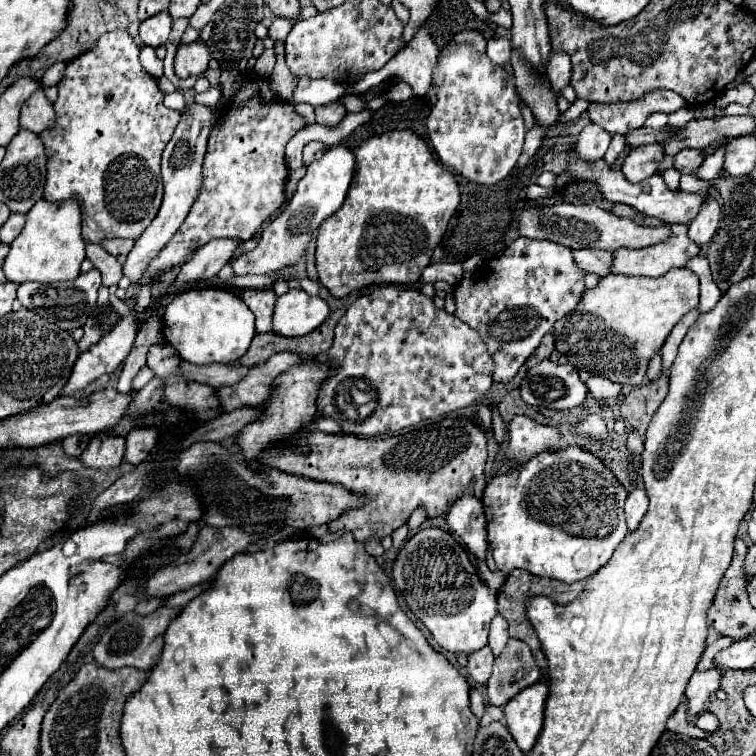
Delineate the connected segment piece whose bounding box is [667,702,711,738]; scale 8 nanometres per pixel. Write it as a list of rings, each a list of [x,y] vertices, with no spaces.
[[[681,702],[679,708],[673,712],[673,716],[667,720],[667,730],[679,732],[679,734],[687,734],[687,736],[693,736],[693,738],[707,738],[707,736],[711,736],[709,732],[701,730],[699,726],[687,722],[687,706],[685,706],[685,702]]]

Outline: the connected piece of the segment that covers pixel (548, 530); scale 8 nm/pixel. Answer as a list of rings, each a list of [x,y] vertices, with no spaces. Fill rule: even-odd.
[[[579,446],[563,448],[557,452],[541,452],[515,472],[495,476],[483,492],[483,508],[487,516],[489,544],[493,548],[497,568],[505,576],[509,576],[511,570],[521,568],[565,584],[589,578],[603,564],[607,564],[627,534],[623,516],[625,498],[627,492],[619,480],[603,466],[599,458],[591,456]]]

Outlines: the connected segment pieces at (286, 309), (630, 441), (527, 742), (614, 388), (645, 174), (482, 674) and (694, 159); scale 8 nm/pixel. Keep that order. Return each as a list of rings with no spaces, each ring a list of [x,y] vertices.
[[[293,288],[277,298],[273,332],[283,336],[305,336],[321,326],[327,314],[329,306],[325,300],[309,296],[301,288]]]
[[[631,430],[631,432],[627,434],[625,444],[627,444],[627,450],[629,450],[631,454],[635,454],[635,456],[639,456],[641,450],[643,450],[643,438],[639,436],[637,430]]]
[[[545,684],[529,686],[521,690],[521,694],[517,694],[503,710],[507,718],[507,728],[525,754],[533,748],[543,728],[547,694],[549,688]]]
[[[591,376],[585,384],[587,384],[589,392],[591,392],[595,398],[599,398],[599,400],[603,400],[603,398],[617,398],[619,392],[621,392],[621,384],[609,382],[609,380],[597,378],[597,376]]]
[[[645,144],[633,148],[623,162],[623,174],[631,182],[641,182],[659,172],[659,164],[665,156],[663,144]]]
[[[489,646],[469,654],[469,664],[467,664],[467,672],[469,676],[479,682],[479,684],[485,684],[491,676],[491,670],[493,670],[493,654],[489,650]]]
[[[685,148],[675,156],[675,168],[681,174],[697,176],[697,166],[701,166],[701,162],[703,162],[703,154],[699,150],[691,150],[691,148]]]

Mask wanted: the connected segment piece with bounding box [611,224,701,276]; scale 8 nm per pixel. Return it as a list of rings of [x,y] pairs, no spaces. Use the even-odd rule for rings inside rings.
[[[685,224],[671,226],[671,238],[649,248],[617,248],[613,250],[611,274],[623,276],[661,276],[671,268],[687,266],[699,254],[699,246],[687,238]]]

